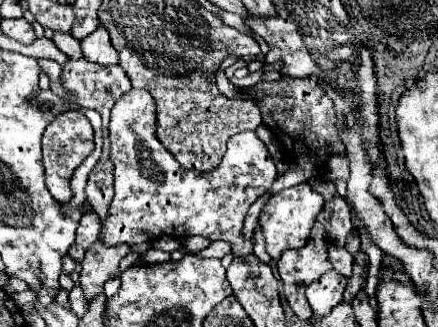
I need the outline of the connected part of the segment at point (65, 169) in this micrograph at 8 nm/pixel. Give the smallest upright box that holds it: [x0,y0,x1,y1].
[42,110,94,202]

